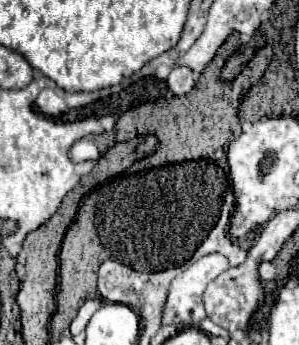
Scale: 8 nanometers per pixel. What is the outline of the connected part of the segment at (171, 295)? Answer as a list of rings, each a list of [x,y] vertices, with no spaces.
[[[208,254],[192,264],[186,272],[180,272],[166,296],[166,304],[162,310],[162,326],[178,326],[178,324],[198,324],[206,318],[206,310],[202,304],[202,296],[210,280],[218,278],[220,272],[228,268],[228,258],[222,254]]]

